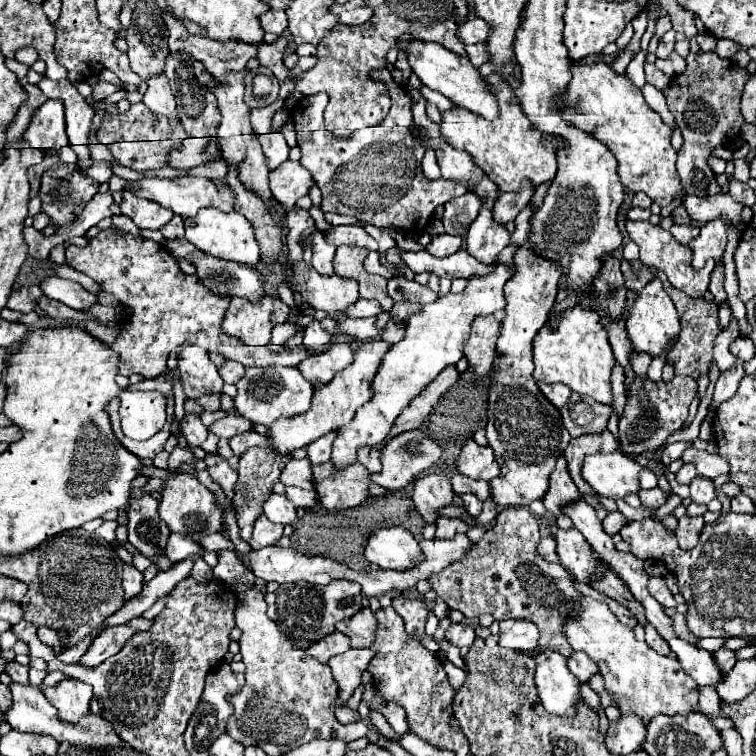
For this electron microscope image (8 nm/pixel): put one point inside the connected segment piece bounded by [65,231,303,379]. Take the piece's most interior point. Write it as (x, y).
(142, 275)

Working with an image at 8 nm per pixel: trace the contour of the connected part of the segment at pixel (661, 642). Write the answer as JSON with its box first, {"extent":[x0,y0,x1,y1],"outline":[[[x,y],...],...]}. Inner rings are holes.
{"extent":[645,623,671,655],"outline":[[[647,623],[647,627],[645,627],[645,641],[659,653],[659,655],[671,655],[671,649],[667,647],[667,641],[655,631],[655,627],[651,627],[649,623]]]}

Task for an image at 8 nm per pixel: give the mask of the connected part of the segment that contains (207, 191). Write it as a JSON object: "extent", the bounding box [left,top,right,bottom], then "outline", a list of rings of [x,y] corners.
{"extent":[133,177,235,217],"outline":[[[179,177],[179,179],[141,179],[135,181],[133,191],[143,197],[143,199],[151,199],[157,201],[159,205],[171,209],[175,215],[181,217],[195,217],[203,207],[215,207],[223,213],[231,213],[235,211],[235,193],[231,191],[231,187],[227,183],[223,183],[221,187],[215,185],[211,179],[203,179],[203,177]]]}

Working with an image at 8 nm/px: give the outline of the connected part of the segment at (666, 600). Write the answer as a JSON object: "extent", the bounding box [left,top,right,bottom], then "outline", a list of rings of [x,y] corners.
{"extent":[649,577,675,607],"outline":[[[651,577],[649,579],[649,593],[663,605],[663,607],[675,607],[675,599],[671,595],[671,591],[665,585],[663,577]]]}

